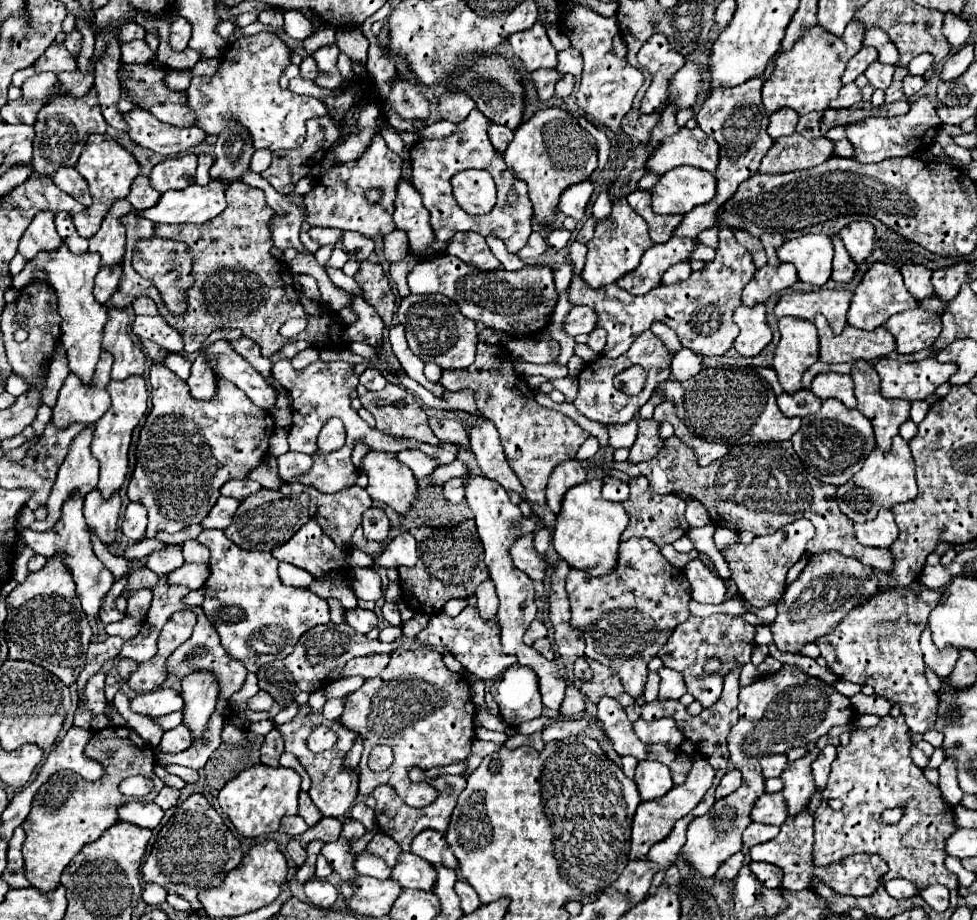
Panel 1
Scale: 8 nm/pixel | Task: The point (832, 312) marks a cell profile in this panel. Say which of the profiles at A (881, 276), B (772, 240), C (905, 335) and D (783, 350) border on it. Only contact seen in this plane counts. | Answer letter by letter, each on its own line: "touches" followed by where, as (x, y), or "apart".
A: touches (847, 308)
B: apart
C: apart
D: touches (795, 317)

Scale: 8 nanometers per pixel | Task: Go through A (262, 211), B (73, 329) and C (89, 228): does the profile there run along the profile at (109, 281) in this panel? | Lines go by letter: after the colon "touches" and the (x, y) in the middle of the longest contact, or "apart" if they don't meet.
A: touches (118, 283)
B: touches (93, 288)
C: apart

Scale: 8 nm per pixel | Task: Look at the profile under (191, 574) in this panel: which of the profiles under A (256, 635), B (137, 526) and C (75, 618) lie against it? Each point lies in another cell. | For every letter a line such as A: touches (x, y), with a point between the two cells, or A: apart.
A: touches (208, 575)
B: apart
C: apart

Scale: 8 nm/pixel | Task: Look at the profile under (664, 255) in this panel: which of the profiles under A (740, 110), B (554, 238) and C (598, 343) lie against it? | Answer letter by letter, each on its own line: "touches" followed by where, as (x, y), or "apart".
A: touches (684, 237)
B: apart
C: apart

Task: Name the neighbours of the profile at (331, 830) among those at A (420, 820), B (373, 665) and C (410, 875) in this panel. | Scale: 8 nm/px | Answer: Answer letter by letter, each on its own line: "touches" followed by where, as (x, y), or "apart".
A: apart
B: apart
C: apart

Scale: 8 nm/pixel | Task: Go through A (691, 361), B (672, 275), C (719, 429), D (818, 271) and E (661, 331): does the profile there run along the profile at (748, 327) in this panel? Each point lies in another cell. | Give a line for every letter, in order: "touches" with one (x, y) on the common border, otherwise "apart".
A: apart
B: apart
C: touches (741, 354)
D: apart
E: apart

